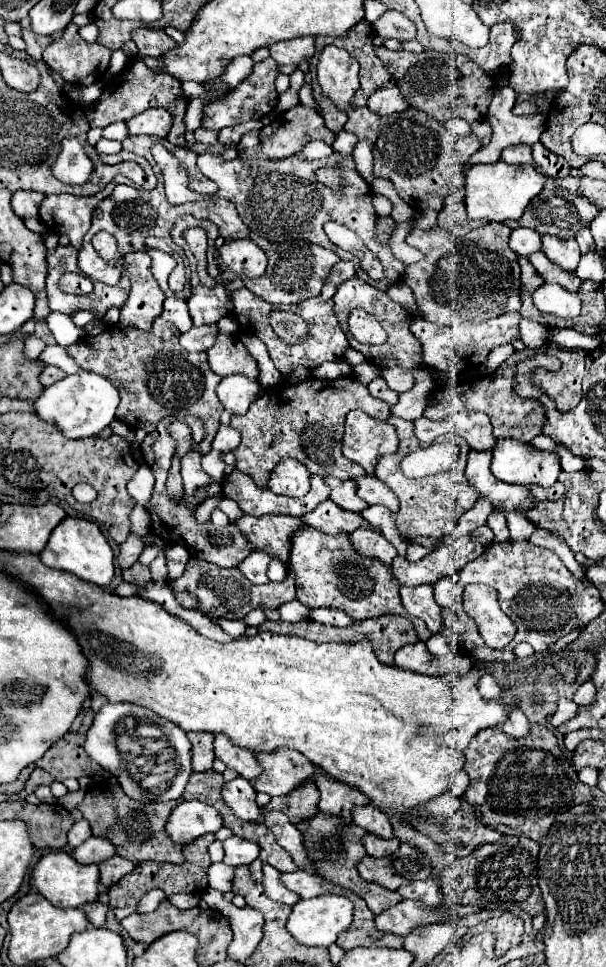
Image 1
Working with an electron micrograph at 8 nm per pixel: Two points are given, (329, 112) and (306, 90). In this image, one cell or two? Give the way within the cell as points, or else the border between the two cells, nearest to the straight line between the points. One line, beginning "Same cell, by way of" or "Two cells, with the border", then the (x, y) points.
Two cells, with the border (311, 84), (313, 87), (313, 98), (319, 104), (319, 107), (321, 107), (320, 113)

